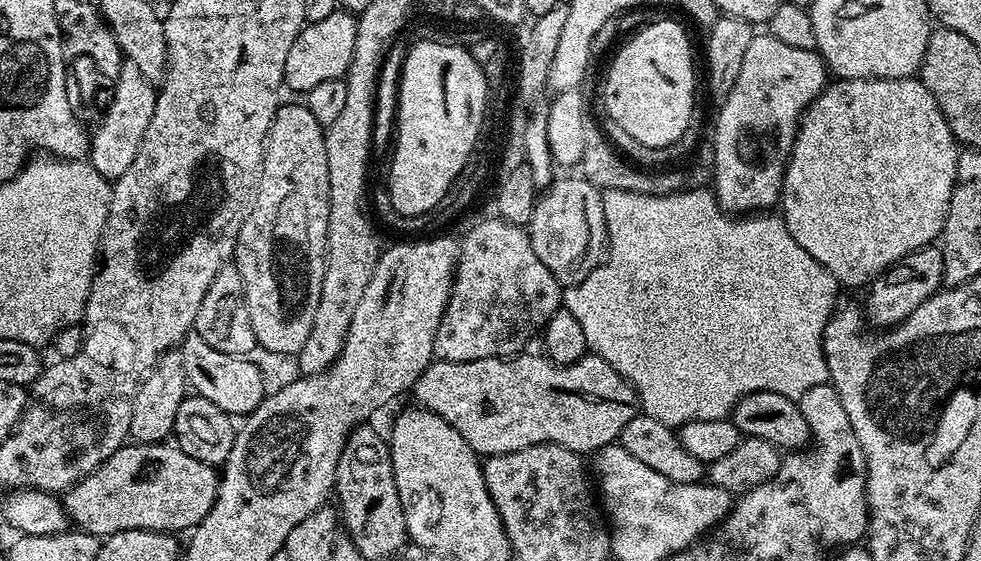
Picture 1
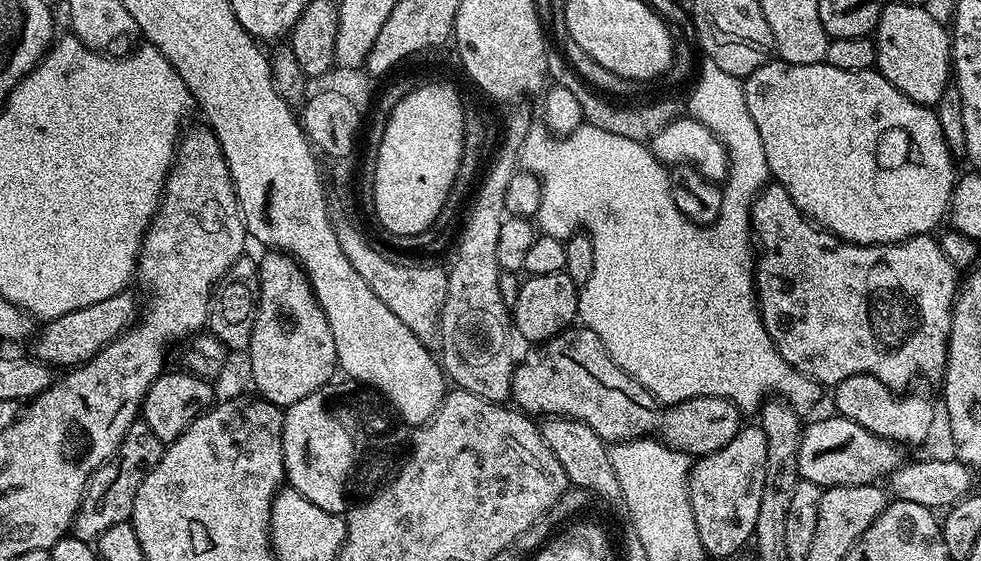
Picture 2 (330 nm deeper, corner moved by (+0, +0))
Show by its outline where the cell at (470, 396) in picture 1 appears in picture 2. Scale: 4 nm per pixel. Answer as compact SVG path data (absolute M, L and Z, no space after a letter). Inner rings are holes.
M573 326L554 339L543 341L539 348L540 356L532 352L512 369L511 399L515 407L525 414L535 414L540 418L568 416L572 420L586 422L586 426L590 426L594 434L601 436L605 442L625 442L644 437L655 438L657 441L660 439L661 445L687 453L692 458L722 450L722 446L726 446L740 432L742 413L739 406L721 396L695 396L683 400L681 404L661 404L650 394L650 390L643 388L634 377L614 362L602 339L594 334L594 330L585 326Z

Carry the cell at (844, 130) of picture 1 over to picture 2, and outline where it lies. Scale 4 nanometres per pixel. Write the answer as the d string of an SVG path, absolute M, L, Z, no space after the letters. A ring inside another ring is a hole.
M779 58L769 59L758 70L743 77L746 108L750 110L750 118L754 118L754 126L758 126L758 134L762 134L762 146L766 146L766 162L771 179L781 184L790 194L790 198L798 206L798 210L814 224L832 232L842 240L852 244L896 244L900 240L908 240L912 236L926 236L932 227L941 219L945 219L948 206L952 203L952 185L956 183L957 173L952 172L954 157L946 146L946 138L942 134L942 126L938 126L935 111L927 104L919 104L906 94L902 94L889 82L881 72L869 70L838 70L838 66L822 64L791 64Z

